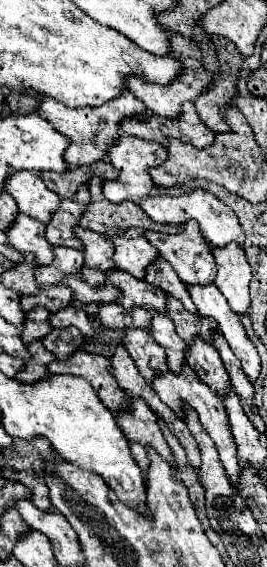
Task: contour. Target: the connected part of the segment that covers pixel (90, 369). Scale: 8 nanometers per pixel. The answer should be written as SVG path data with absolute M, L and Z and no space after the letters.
M77 349L69 359L65 359L65 361L55 359L53 363L49 363L47 369L49 369L49 373L67 373L67 375L85 377L91 383L91 387L97 391L97 395L105 403L105 407L109 407L111 411L119 411L119 409L129 407L129 397L117 385L117 381L111 377L109 365L111 363L107 357Z

